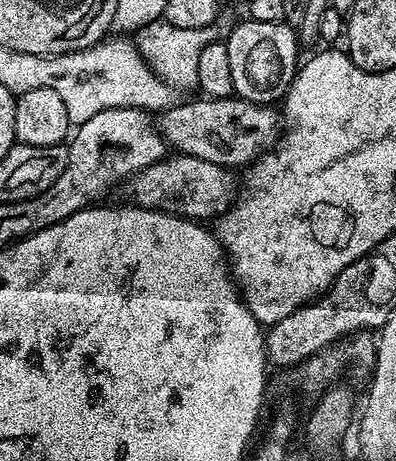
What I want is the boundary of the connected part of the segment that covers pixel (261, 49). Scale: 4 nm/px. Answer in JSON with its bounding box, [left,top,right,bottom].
[226,19,298,105]

